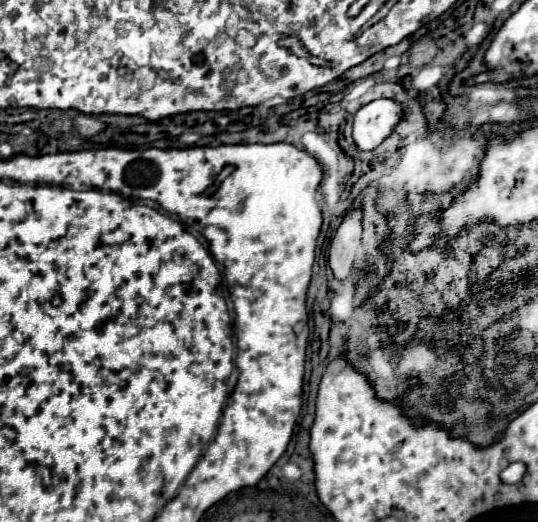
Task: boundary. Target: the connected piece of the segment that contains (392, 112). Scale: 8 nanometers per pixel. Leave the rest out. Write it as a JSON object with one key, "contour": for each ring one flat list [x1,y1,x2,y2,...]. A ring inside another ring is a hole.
{"contour":[[377,99,361,107,353,123,353,139,363,151,373,151,393,131,397,119,401,121,403,111,393,99],[371,147,371,149,367,149]]}

